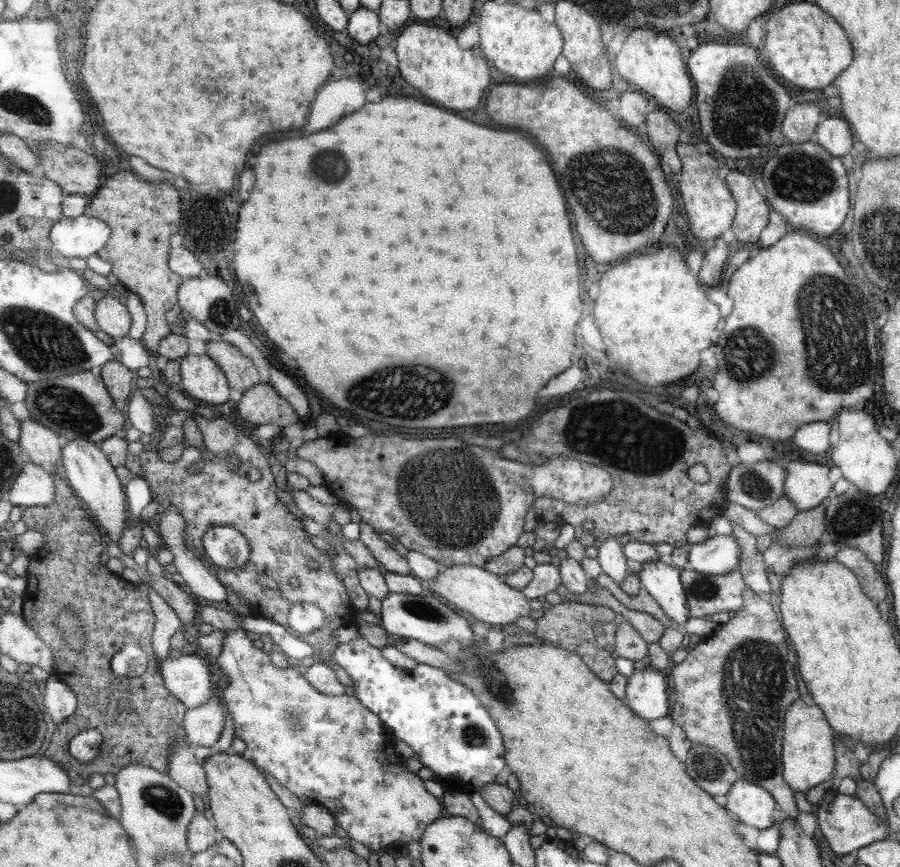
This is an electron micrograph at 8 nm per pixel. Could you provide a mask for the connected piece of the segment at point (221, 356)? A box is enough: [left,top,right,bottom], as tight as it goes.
[205,340,260,393]

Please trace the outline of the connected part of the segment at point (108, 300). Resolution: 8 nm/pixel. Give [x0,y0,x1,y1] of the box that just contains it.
[97,296,135,340]

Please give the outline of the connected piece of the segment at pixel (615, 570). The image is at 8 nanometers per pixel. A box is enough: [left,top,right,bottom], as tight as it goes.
[598,537,630,587]

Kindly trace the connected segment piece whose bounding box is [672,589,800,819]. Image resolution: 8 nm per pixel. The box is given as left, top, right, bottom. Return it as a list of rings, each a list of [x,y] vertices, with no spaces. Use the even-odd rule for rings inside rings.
[[[750,589],[743,594],[743,598],[746,599],[743,609],[732,613],[727,625],[720,626],[710,639],[691,646],[686,660],[672,668],[676,694],[672,720],[682,727],[684,737],[694,745],[706,745],[725,754],[740,779],[765,787],[775,795],[776,804],[787,818],[797,819],[799,807],[794,800],[795,791],[783,777],[784,714],[788,706],[800,698],[794,666],[786,664],[790,648],[786,648],[786,632],[776,616],[778,612],[774,612],[777,607],[770,606],[770,601],[764,602],[762,596],[756,596]]]

